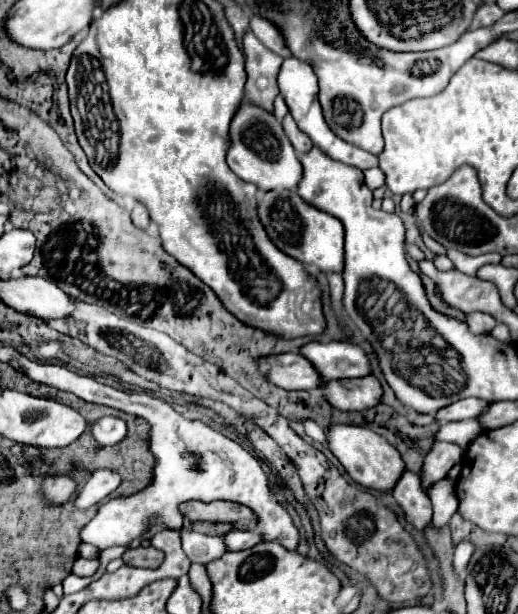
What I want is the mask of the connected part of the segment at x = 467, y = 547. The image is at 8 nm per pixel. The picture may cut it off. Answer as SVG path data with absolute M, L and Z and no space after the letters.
M461 542L461 544L457 544L455 554L453 554L453 566L459 568L457 572L461 572L461 570L467 566L471 554L473 554L473 544L469 544L469 542Z

